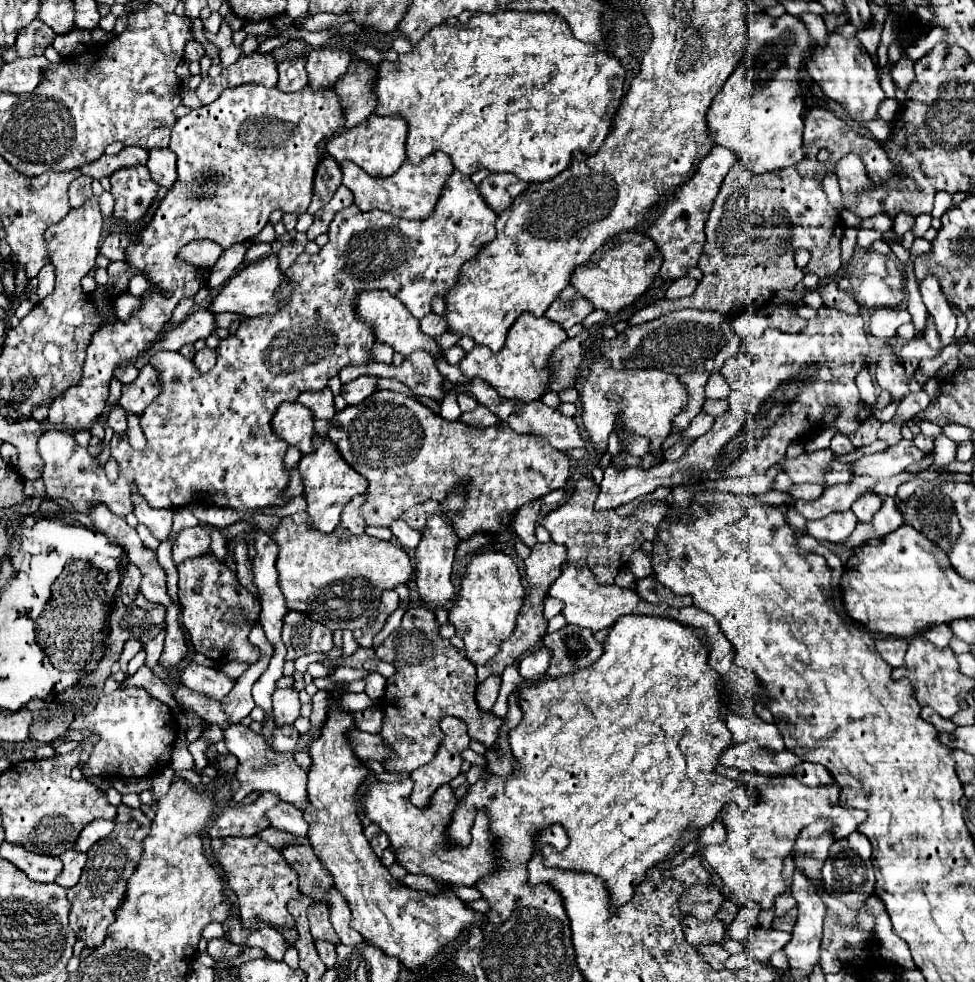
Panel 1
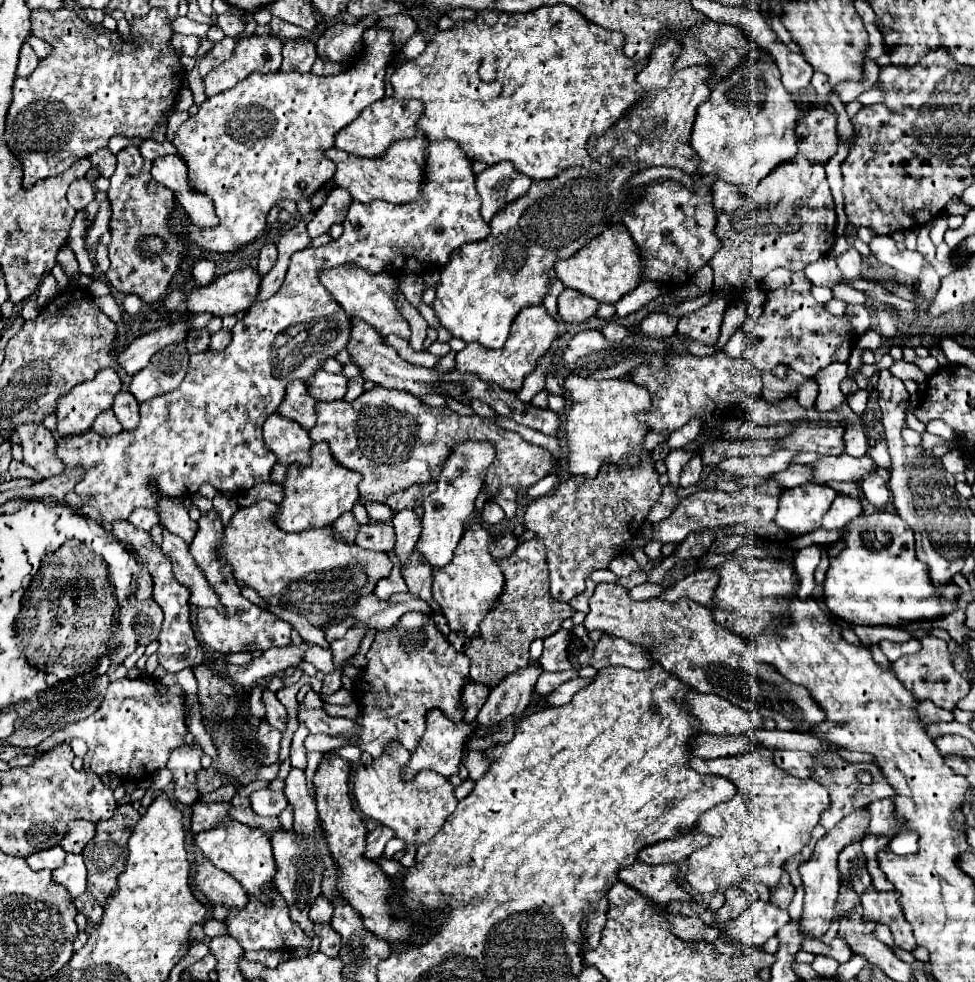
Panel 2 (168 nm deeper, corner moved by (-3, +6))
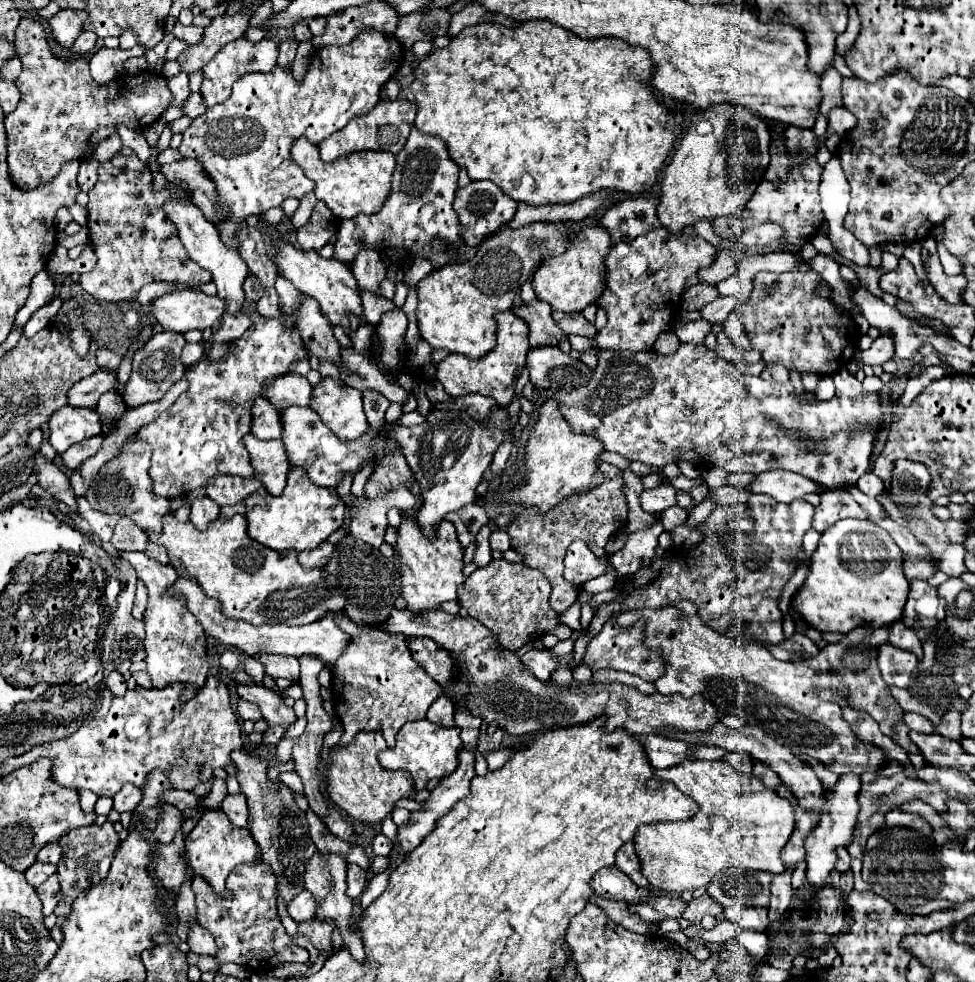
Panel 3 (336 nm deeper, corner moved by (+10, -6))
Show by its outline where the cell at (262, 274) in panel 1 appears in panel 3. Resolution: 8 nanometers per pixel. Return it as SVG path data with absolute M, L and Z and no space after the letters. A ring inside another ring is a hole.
M174 289L156 297L150 303L150 313L154 315L154 319L162 325L164 331L174 331L174 333L186 333L190 329L204 331L206 327L216 327L224 311L226 311L226 301L222 301L220 297L204 295L198 289Z

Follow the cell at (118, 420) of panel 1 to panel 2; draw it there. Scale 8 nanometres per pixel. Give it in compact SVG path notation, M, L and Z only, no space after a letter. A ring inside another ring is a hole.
M107 409L105 413L101 413L97 419L95 419L95 423L93 423L93 427L91 427L95 433L101 433L101 435L117 435L117 433L121 433L123 429L121 429L121 423L117 421L117 417L113 417L113 409Z

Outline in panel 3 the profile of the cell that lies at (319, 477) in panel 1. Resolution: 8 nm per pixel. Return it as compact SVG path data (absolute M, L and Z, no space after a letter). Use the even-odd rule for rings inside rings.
M302 467L290 469L288 485L280 497L272 497L266 493L264 487L260 487L256 493L246 497L244 503L248 537L278 551L280 555L290 553L290 549L296 553L304 549L316 549L330 533L340 529L346 513L346 507L334 493L334 489L314 485Z

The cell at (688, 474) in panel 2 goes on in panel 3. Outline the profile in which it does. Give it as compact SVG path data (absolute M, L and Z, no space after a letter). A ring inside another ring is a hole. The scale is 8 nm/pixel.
M660 485L640 493L640 507L646 513L658 515L672 505L676 505L676 489L672 485Z

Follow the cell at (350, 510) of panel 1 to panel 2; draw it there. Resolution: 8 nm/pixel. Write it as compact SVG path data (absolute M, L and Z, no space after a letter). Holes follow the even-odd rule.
M349 511L349 513L343 513L335 523L333 523L333 529L337 531L337 537L347 541L347 543L353 543L355 541L355 535L359 531L359 523L355 519L355 515Z

